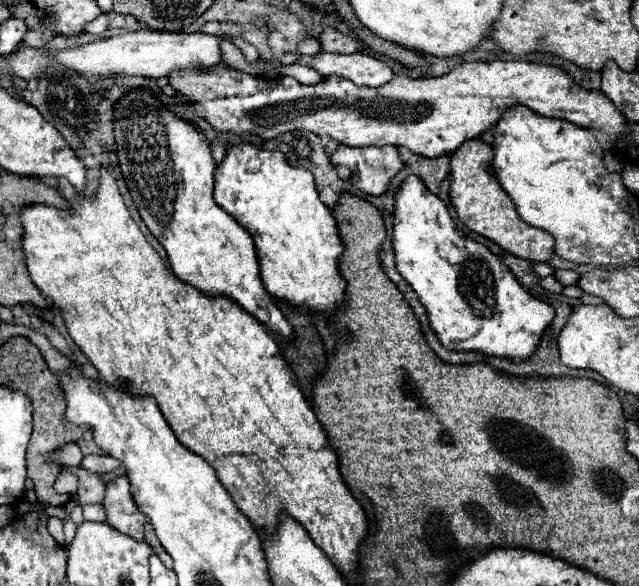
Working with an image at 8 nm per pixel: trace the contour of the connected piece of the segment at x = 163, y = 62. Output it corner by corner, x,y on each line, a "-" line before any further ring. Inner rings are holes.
136,30
120,36
104,38
94,44
86,44
74,50
62,50
56,54
56,62
84,74
88,80
98,80
110,74
162,78
174,70
194,70
198,66
216,66
222,62
220,38
210,34
184,34
184,32
158,32

